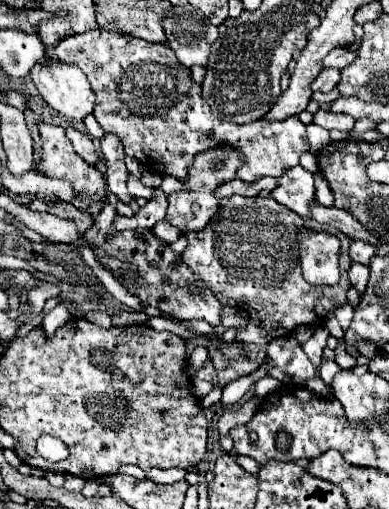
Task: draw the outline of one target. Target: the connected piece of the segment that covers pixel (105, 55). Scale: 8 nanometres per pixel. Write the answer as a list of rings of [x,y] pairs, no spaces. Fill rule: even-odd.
[[[94,29],[62,39],[54,47],[54,57],[86,73],[96,93],[94,117],[100,127],[120,137],[126,155],[152,167],[160,175],[164,173],[184,181],[194,155],[230,145],[242,155],[242,167],[234,179],[256,183],[266,175],[282,177],[286,169],[298,165],[300,153],[308,151],[306,125],[298,115],[274,123],[254,121],[242,125],[214,117],[202,99],[200,85],[194,83],[190,71],[178,63],[168,43],[146,43],[130,35]]]

